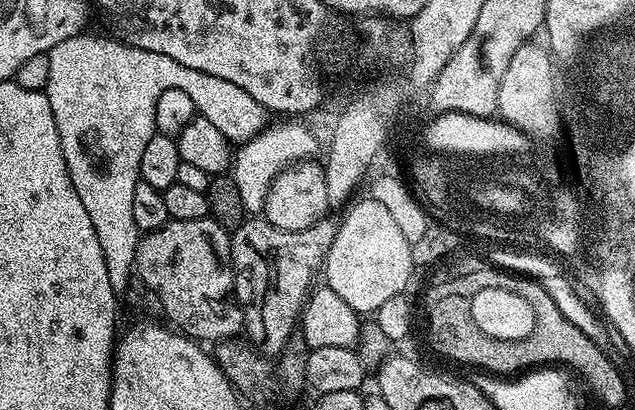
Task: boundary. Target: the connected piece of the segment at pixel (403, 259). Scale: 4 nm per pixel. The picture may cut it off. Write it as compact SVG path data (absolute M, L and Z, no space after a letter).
M375 198L360 200L345 214L344 221L342 219L339 221L334 242L326 249L322 276L328 279L325 280L326 287L334 290L334 294L338 294L338 298L342 298L346 306L361 314L375 314L382 306L382 302L401 295L405 291L404 287L409 286L412 278L408 274L408 259L413 253L413 245L408 243L402 230L398 230L390 210L386 210L386 206L382 206L382 202Z

